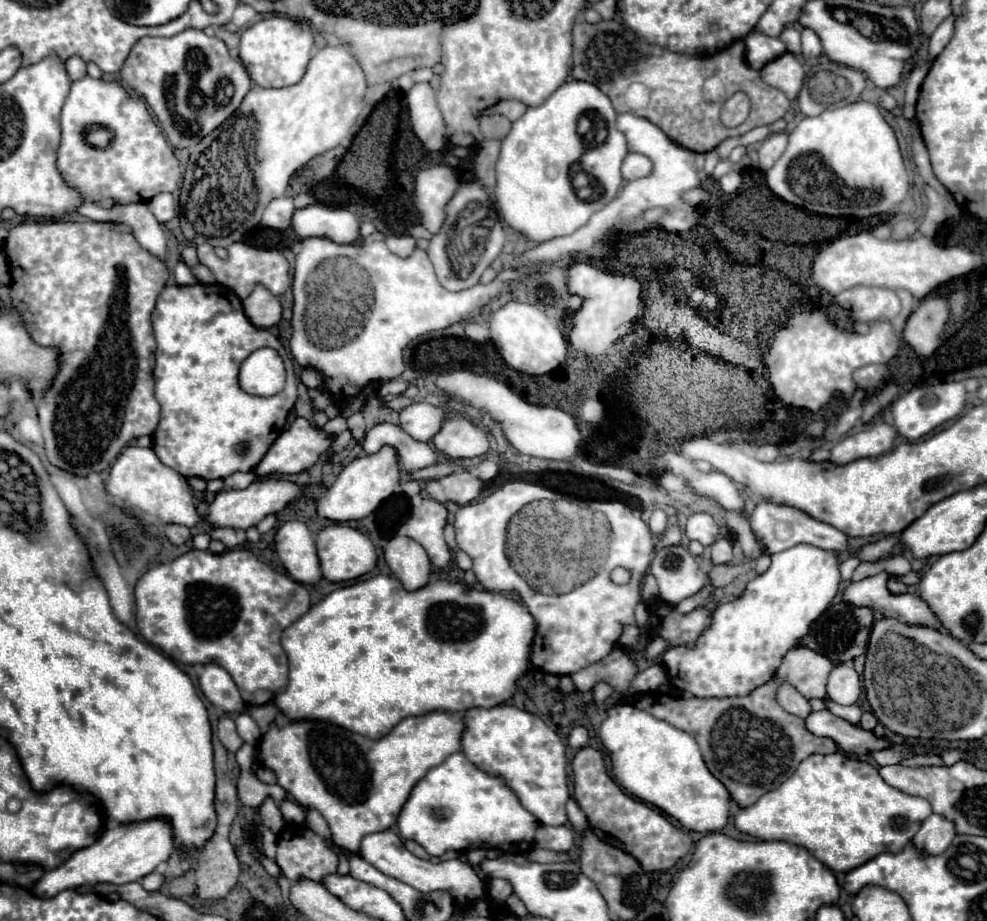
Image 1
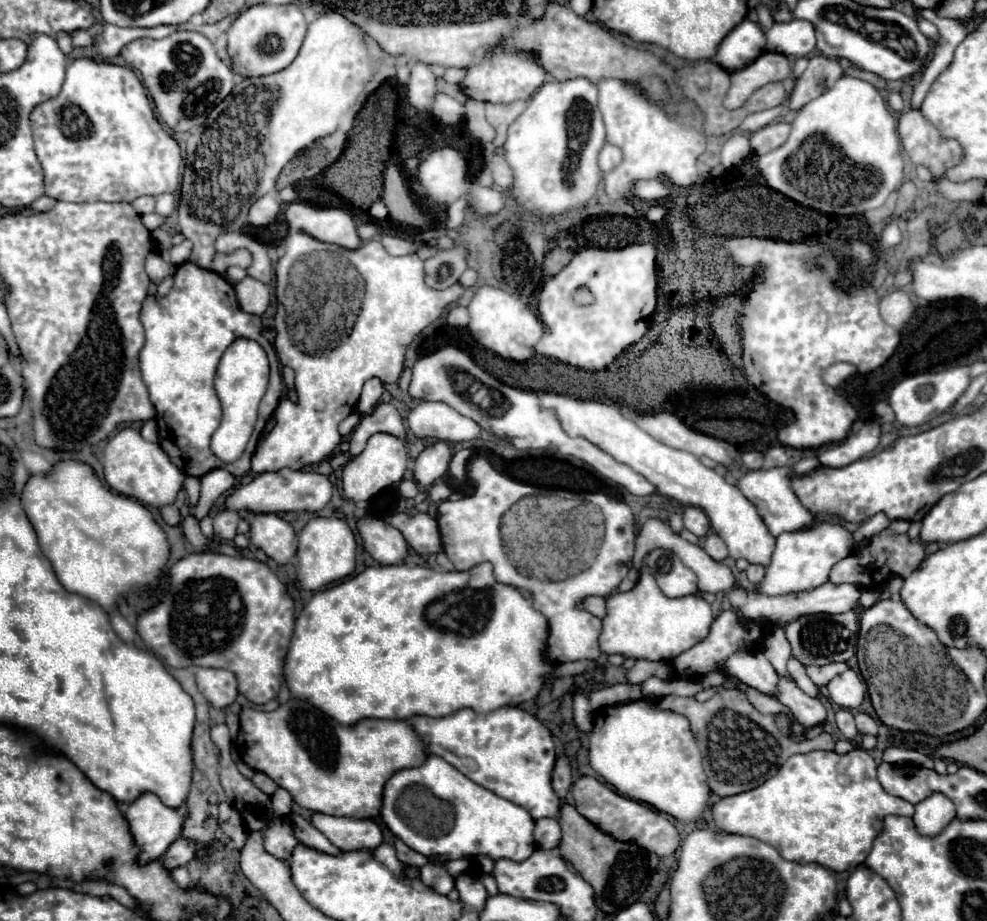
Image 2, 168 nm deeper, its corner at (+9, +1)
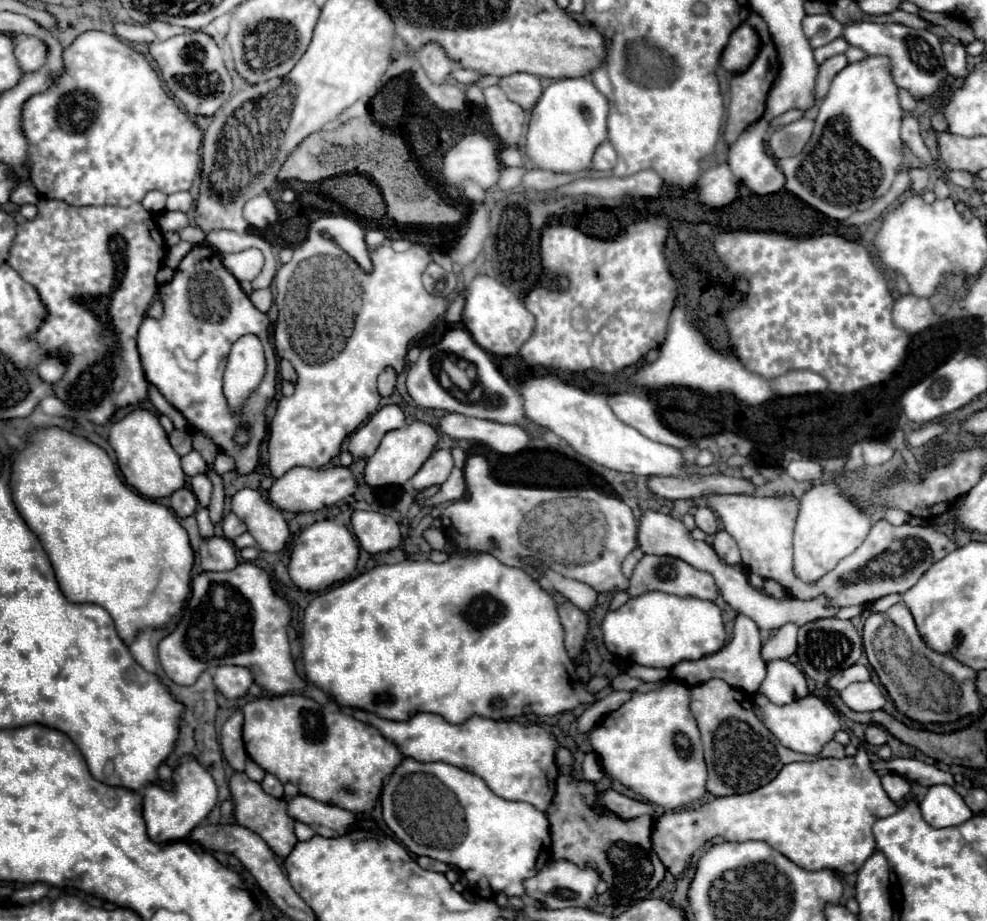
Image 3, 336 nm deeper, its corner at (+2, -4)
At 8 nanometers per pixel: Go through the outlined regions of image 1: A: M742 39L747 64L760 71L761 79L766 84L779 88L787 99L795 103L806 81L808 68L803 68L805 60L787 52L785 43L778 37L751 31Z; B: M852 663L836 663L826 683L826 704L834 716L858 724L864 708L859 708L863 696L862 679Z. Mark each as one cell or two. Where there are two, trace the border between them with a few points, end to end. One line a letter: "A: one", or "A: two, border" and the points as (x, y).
A: two, border (786, 52), (770, 61), (760, 71)
B: two, border (826, 699), (828, 698), (842, 704), (858, 703)

